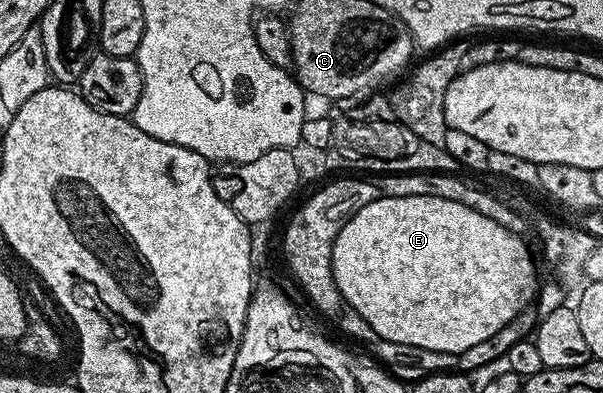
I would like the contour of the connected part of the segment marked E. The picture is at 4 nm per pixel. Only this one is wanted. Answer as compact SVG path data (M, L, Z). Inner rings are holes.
M429 193L390 195L387 199L386 196L379 197L376 201L364 205L364 209L357 211L344 225L344 229L340 229L334 242L332 269L336 277L336 285L346 299L346 303L352 311L356 312L365 326L367 323L378 334L379 340L459 356L462 351L470 349L472 345L479 345L482 341L487 341L497 334L500 329L504 329L504 325L508 325L508 321L512 321L521 311L527 310L535 302L540 278L538 279L537 273L534 272L534 259L526 248L526 241L523 236L512 233L504 225L492 221L492 217L484 217L484 213L476 213L476 209L468 209L468 205L460 205L460 201L432 197Z

